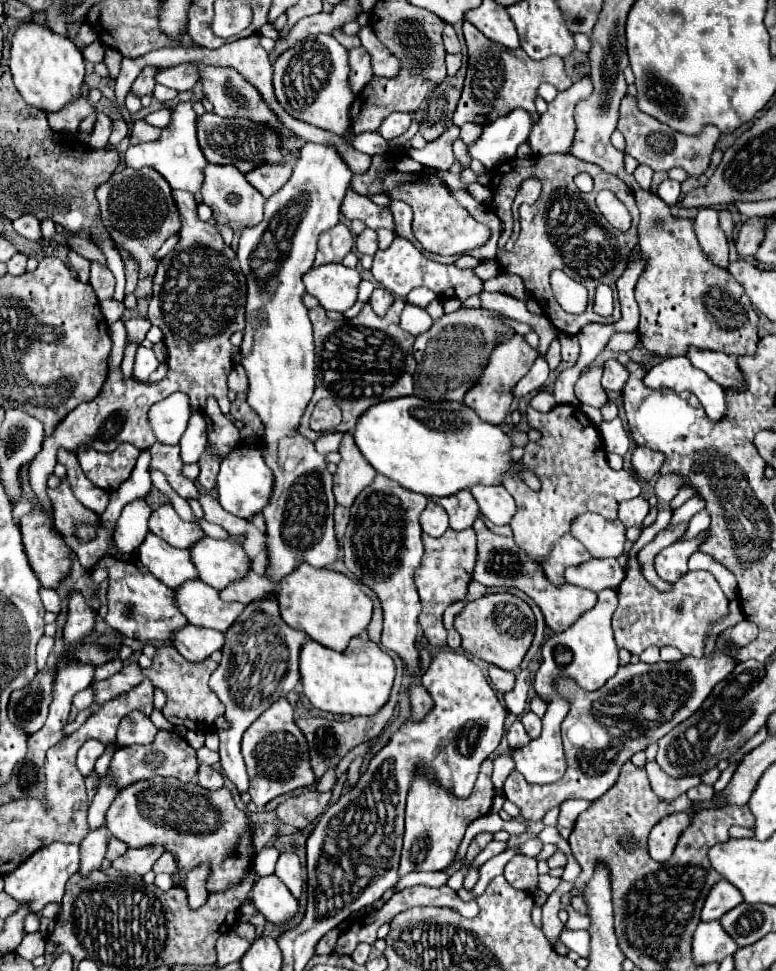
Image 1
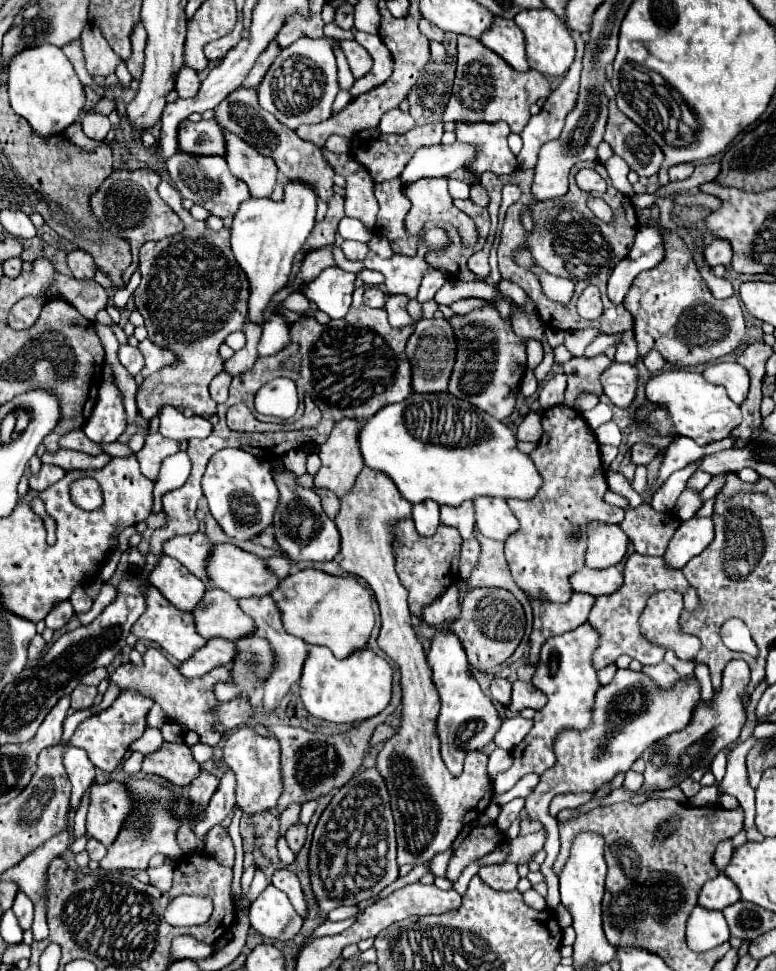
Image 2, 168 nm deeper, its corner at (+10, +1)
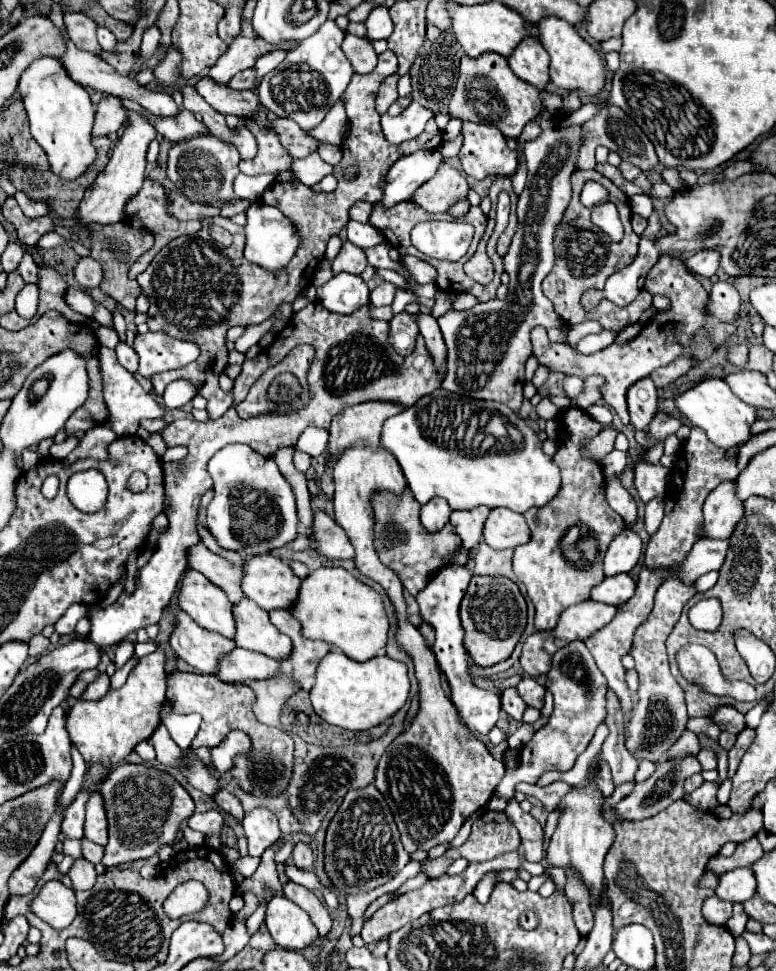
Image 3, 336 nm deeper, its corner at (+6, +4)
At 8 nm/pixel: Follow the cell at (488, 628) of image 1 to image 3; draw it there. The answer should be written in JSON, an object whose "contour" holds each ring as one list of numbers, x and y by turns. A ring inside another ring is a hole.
{"contour":[[474,575,460,605,460,619,464,625,464,647,478,667,496,665,512,655,518,639,526,627,526,601,516,583,506,577]]}

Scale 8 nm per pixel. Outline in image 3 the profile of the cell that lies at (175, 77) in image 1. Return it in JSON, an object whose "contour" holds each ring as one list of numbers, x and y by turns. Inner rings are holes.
{"contour":[[198,77,194,83,196,91,204,97,208,105,212,105,222,115,238,115,248,117,254,115,260,107,258,95,254,91,232,91,228,83,212,83,208,77]]}

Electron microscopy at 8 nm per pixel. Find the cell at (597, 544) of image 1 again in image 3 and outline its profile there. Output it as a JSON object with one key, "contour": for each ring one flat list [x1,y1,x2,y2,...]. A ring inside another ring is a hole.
{"contour":[[624,529,620,535,616,535,606,551,604,557,604,573,606,575,618,575,628,573,634,569,642,555,642,541,632,529]]}

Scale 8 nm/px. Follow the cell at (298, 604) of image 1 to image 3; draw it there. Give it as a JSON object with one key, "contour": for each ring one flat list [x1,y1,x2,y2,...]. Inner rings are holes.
{"contour":[[320,567,312,571,302,581,296,603,288,611,300,621,304,637,330,643,354,661,368,661,386,645,388,617,382,597,342,567]]}

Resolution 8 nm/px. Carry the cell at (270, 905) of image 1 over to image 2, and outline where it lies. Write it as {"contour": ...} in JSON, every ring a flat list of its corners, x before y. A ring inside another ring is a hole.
{"contour":[[272,884,250,906,250,922,258,934,280,942,292,940,304,924,288,902,288,896,276,890]]}

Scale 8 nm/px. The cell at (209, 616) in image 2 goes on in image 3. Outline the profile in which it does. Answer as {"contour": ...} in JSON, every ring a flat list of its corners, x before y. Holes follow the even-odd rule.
{"contour":[[244,597,240,603,232,605,232,615,236,623,236,647,258,651,272,659,284,659,290,655,292,641,270,623,268,611]]}

